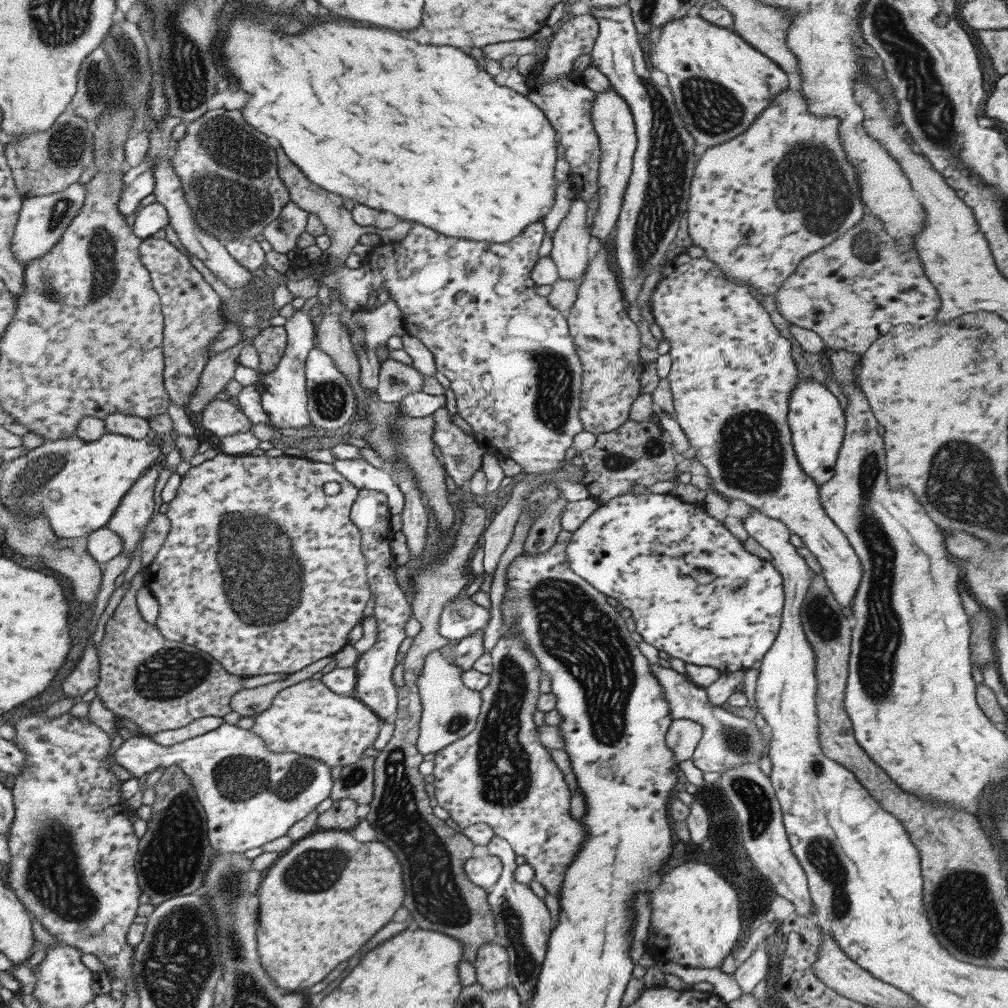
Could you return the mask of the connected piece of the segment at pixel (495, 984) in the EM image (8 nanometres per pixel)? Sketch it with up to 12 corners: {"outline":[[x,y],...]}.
{"outline":[[493,942],[479,946],[472,965],[485,992],[507,986],[507,953]]}

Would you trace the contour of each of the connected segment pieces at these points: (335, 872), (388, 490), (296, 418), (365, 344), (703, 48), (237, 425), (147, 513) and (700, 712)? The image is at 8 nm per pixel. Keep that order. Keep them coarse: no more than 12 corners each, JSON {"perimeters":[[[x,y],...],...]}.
{"perimeters":[[[315,830],[261,880],[257,954],[313,986],[401,906],[401,866]],[[363,458],[332,465],[357,491],[381,492],[401,514],[403,494],[389,472]],[[293,309],[287,343],[256,384],[261,409],[279,429],[310,424],[304,365],[315,329]],[[393,299],[369,312],[343,310],[359,387],[376,394],[375,347],[404,334]],[[661,25],[665,74],[699,150],[741,134],[787,76],[731,28]],[[211,400],[200,413],[203,430],[220,439],[253,432],[243,411]],[[163,462],[149,466],[105,523],[133,558],[153,514]],[[649,664],[669,716],[701,724],[702,773],[758,763],[769,736],[712,705],[685,674]]]}

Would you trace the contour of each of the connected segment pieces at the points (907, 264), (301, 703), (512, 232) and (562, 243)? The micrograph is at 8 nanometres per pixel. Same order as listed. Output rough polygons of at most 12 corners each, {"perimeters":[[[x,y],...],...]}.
{"perimeters":[[[867,211],[773,299],[822,348],[860,356],[940,298],[913,245]],[[319,679],[279,690],[249,731],[269,751],[355,763],[381,722]],[[235,10],[243,120],[329,192],[507,242],[555,130],[452,46]],[[575,198],[551,237],[559,279],[587,269],[585,202]]]}

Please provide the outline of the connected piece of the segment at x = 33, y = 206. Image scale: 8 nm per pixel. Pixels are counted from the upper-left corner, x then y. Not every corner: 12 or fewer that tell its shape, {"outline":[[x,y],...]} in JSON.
{"outline":[[78,182],[22,199],[11,254],[47,254],[83,206]]}

